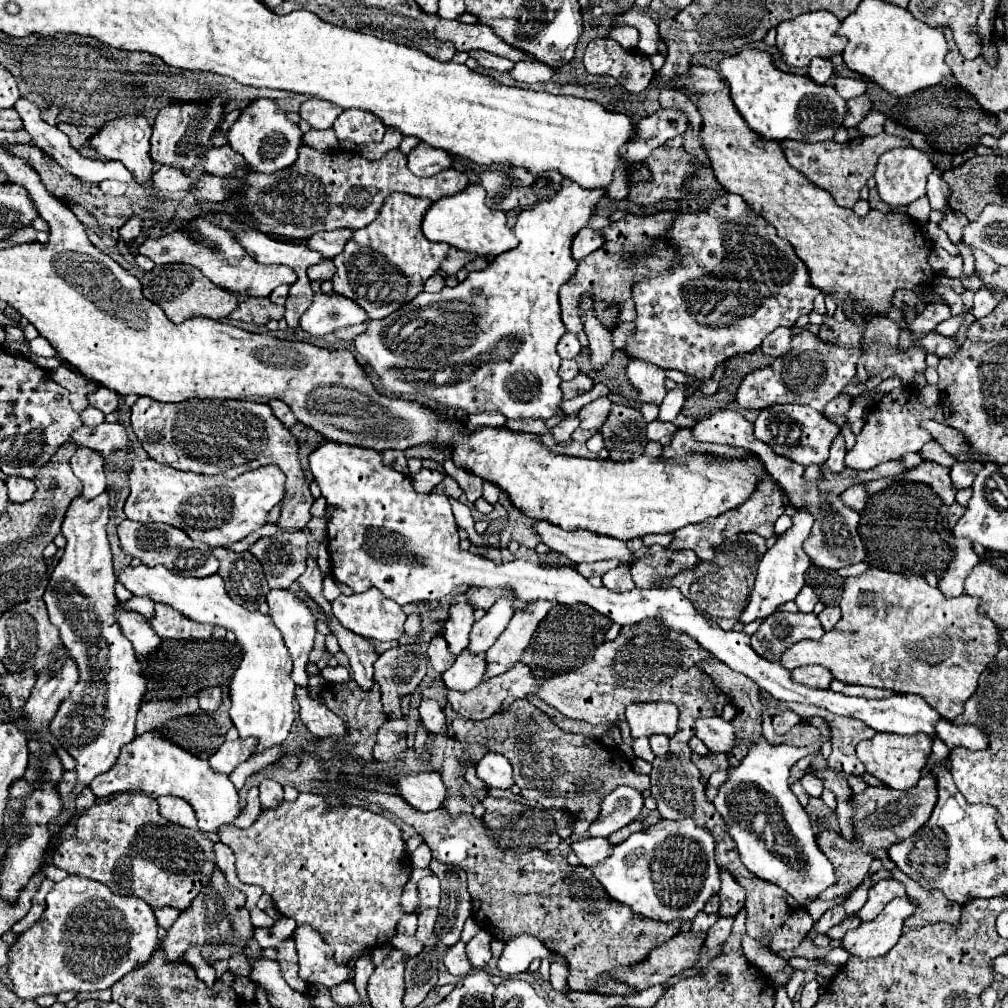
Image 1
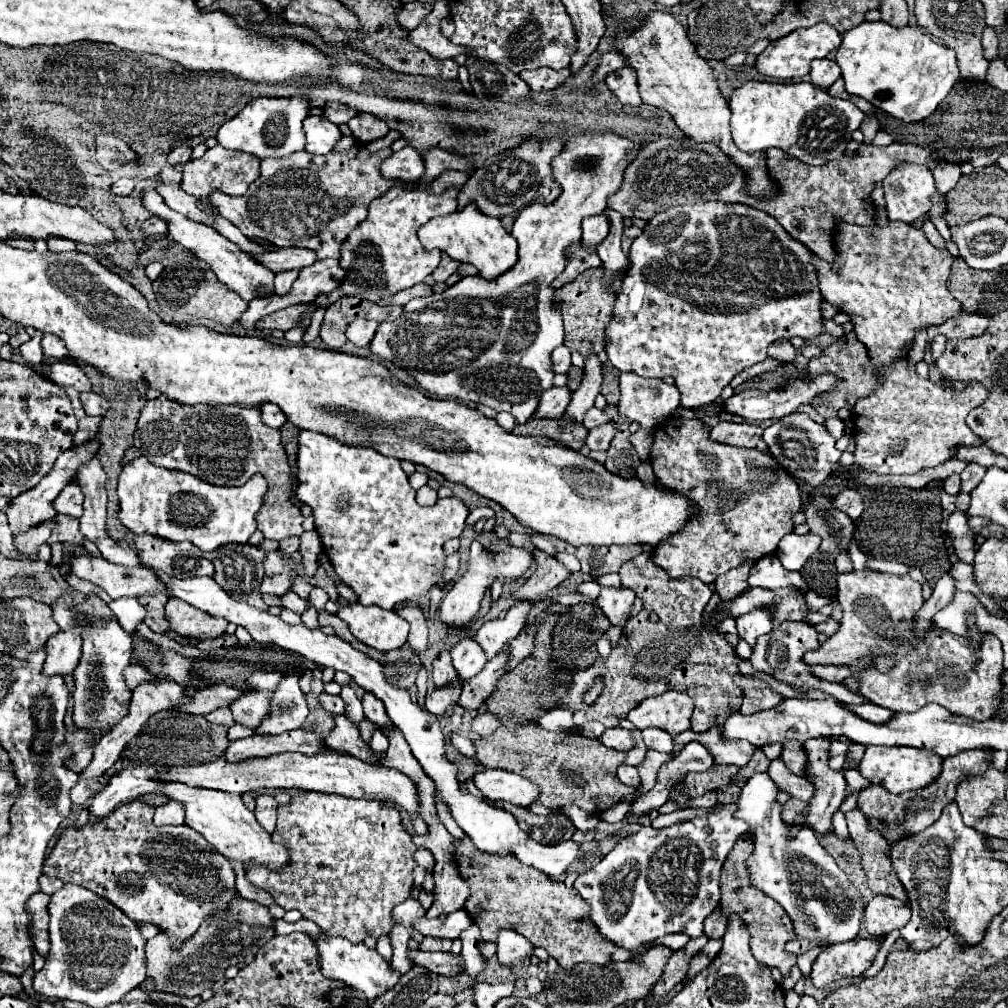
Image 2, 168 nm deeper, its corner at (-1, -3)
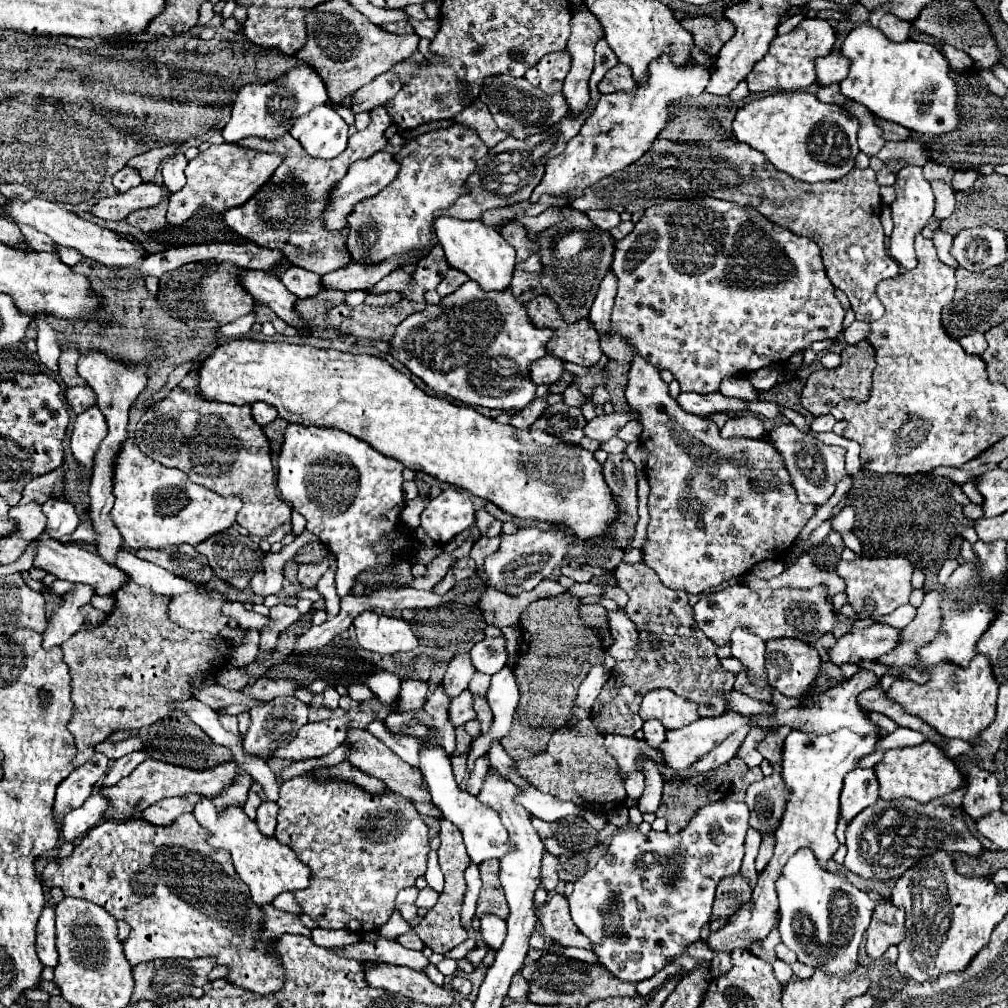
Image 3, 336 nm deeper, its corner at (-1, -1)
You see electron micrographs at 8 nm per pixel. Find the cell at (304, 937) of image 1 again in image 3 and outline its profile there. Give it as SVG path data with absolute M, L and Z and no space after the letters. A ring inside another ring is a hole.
M364 960L362 968L368 986L382 988L386 992L402 992L414 1002L422 1002L428 1006L450 1006L454 1002L452 990L432 984L424 972L372 960Z

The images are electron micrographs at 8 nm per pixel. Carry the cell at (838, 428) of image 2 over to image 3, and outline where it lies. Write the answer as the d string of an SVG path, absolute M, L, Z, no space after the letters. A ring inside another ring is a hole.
M826 414L826 416L814 418L814 422L812 422L810 428L812 428L814 432L830 432L830 430L834 428L834 424L836 424L834 416L832 416L832 414Z

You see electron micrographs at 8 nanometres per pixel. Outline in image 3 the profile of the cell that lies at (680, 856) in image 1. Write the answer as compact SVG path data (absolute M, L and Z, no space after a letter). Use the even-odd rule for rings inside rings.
M724 798L696 810L686 828L682 828L674 836L656 830L642 834L636 826L624 828L614 834L608 852L590 872L574 882L574 892L568 898L572 920L594 944L598 964L606 966L606 970L610 970L624 982L640 982L652 978L668 964L670 958L680 956L684 946L696 942L700 938L702 926L712 912L716 884L724 876L736 874L740 870L744 856L744 838L750 828L748 818L750 808L746 806L746 802Z

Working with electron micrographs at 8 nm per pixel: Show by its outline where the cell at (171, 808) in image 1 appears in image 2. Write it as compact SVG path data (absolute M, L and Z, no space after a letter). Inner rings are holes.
M170 800L168 804L156 806L154 824L156 826L166 826L166 824L178 826L178 824L184 824L184 804Z

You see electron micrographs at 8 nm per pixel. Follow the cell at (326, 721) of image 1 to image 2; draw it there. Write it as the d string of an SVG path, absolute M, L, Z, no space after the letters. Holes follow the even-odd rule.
M334 716L334 718L336 718L336 728L326 738L326 746L330 750L350 754L368 764L382 764L382 756L386 756L384 752L382 754L372 752L372 748L364 740L360 740L358 728L346 716Z

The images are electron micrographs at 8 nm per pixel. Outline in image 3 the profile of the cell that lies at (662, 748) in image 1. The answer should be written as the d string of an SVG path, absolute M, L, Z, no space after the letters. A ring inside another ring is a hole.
M646 720L642 726L642 734L644 734L644 742L650 748L658 748L666 740L666 728L658 720Z

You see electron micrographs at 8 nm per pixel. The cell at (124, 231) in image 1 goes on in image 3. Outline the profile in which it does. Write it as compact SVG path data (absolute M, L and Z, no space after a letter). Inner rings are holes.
M220 144L210 146L208 150L200 152L194 160L186 166L186 186L170 196L170 206L166 220L170 226L180 226L186 222L200 206L208 206L214 212L224 212L234 206L242 206L280 166L282 156L256 152L238 144Z

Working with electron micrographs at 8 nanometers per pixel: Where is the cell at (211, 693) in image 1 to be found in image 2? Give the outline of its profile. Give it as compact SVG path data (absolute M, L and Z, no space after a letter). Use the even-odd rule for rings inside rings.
M218 708L216 712L208 714L208 716L206 716L206 720L208 720L208 722L212 722L212 724L224 724L224 726L228 726L228 728L234 724L234 718L232 718L230 708Z

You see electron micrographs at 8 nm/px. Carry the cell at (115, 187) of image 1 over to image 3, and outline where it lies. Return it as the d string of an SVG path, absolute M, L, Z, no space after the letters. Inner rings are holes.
M122 168L120 172L116 172L112 184L116 186L118 192L126 192L126 190L142 184L142 178L140 178L140 174L138 174L136 170L132 170L132 168Z

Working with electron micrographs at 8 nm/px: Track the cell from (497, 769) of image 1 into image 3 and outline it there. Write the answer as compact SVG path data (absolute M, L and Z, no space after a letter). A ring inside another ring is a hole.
M518 786L518 796L514 800L516 800L516 804L524 806L530 814L534 814L536 818L546 820L546 822L556 822L566 816L580 814L578 806L574 806L570 802L560 802L552 794L540 792L536 786L528 786L528 788Z

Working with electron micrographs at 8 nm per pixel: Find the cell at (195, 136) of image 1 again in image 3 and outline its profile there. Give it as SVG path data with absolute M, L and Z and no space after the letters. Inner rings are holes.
M172 154L166 160L164 170L162 170L162 176L164 176L164 186L170 192L178 192L186 184L186 178L184 178L186 166L188 166L188 160L186 160L184 154Z

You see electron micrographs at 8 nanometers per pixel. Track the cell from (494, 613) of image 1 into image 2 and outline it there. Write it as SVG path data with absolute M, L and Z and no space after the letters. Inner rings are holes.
M466 638L452 648L452 664L460 680L470 680L484 668L486 656L474 638Z

